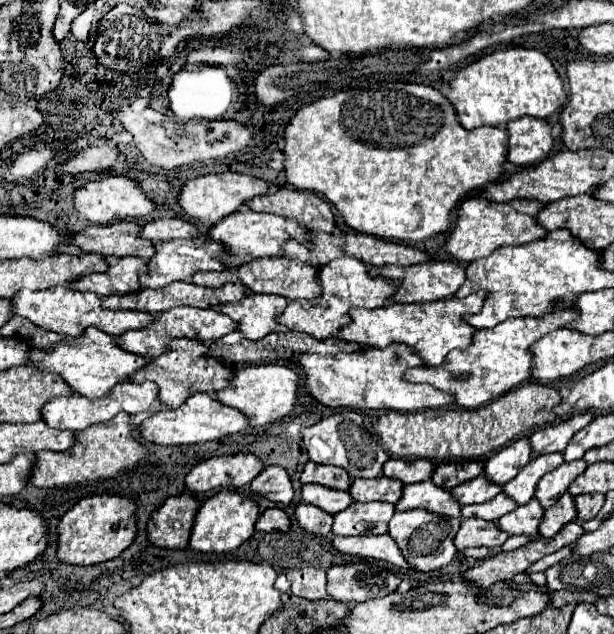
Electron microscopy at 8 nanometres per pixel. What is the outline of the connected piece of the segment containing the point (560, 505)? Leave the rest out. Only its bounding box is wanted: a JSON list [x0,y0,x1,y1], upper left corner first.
[540,493,576,537]

